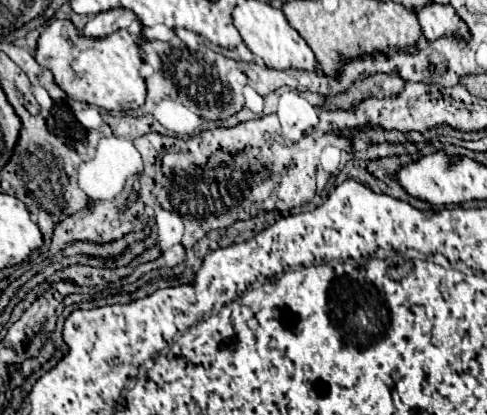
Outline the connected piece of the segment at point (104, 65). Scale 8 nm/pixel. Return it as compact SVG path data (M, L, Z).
M56 18L40 34L34 60L48 68L54 74L56 84L76 100L112 112L126 112L144 104L146 84L138 74L142 58L136 42L126 30L106 36L106 40L90 40L82 36L82 32L70 20Z

